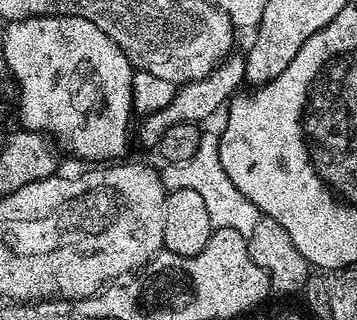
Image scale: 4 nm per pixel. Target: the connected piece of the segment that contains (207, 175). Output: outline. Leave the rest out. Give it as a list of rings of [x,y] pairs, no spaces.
[[[205,130],[201,134],[198,149],[194,153],[194,157],[190,157],[190,161],[170,163],[163,169],[165,171],[161,170],[159,176],[164,183],[165,192],[174,189],[195,189],[202,197],[202,201],[206,201],[206,210],[210,212],[213,228],[234,229],[245,237],[254,233],[254,225],[258,225],[262,212],[256,208],[250,197],[246,197],[238,190],[234,181],[230,181],[226,169],[222,169],[220,136],[215,130],[213,132]]]

